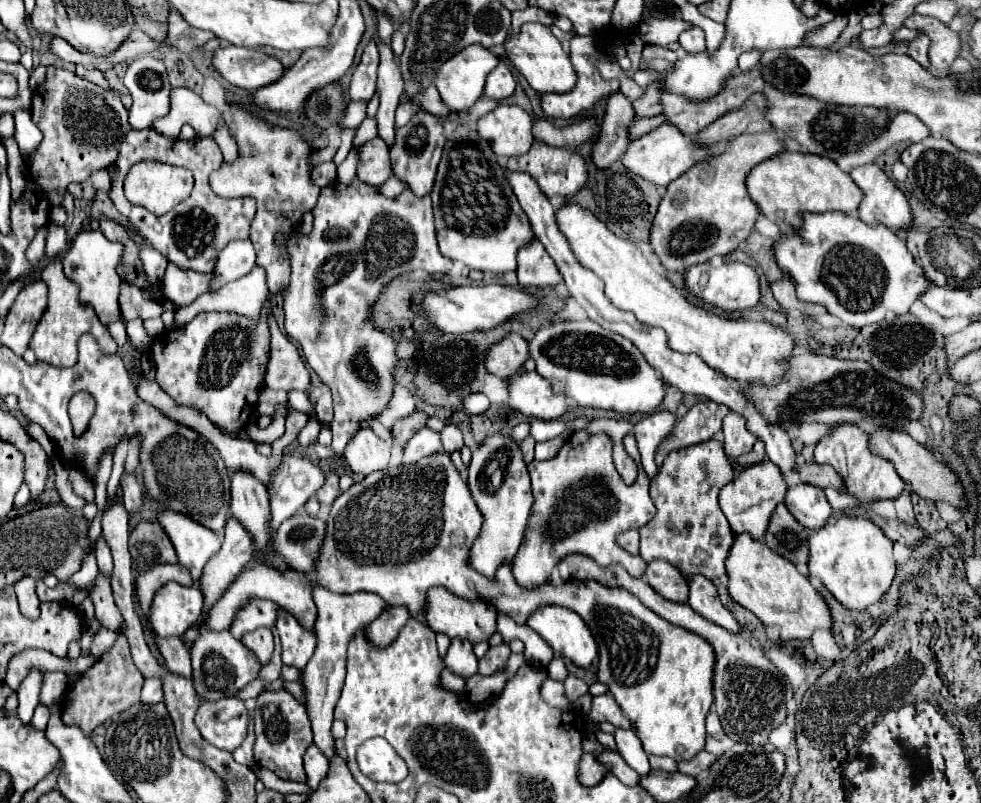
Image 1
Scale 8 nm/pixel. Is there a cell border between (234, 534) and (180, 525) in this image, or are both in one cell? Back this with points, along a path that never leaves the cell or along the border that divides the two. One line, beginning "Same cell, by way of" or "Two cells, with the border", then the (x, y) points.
Two cells, with the border (198, 584), (210, 558), (220, 551), (222, 534)

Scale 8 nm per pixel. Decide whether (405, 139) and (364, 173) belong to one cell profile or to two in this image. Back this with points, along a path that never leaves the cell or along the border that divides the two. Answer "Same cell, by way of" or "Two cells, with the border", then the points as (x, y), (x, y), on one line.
Two cells, with the border (389, 145), (389, 157), (391, 162), (390, 170), (392, 171), (393, 175)

